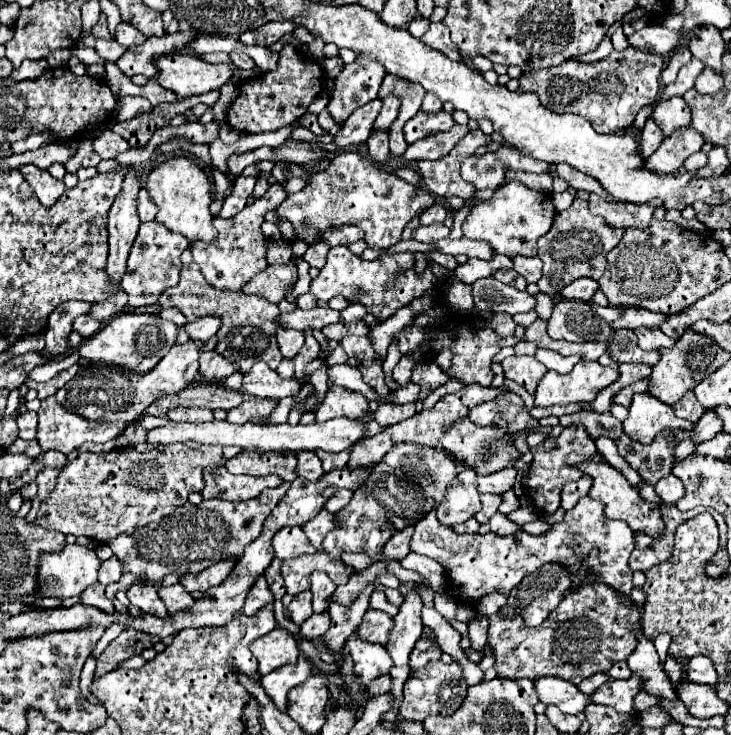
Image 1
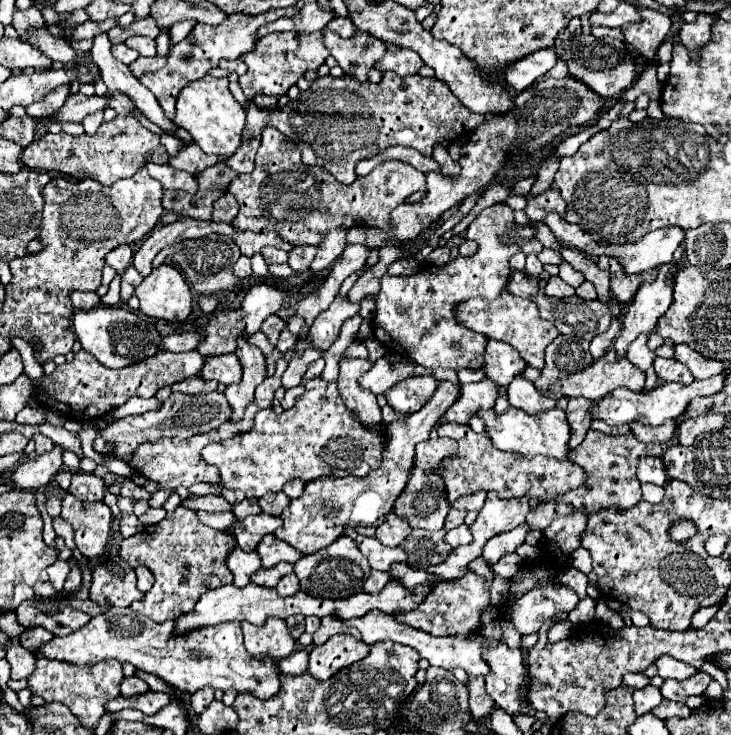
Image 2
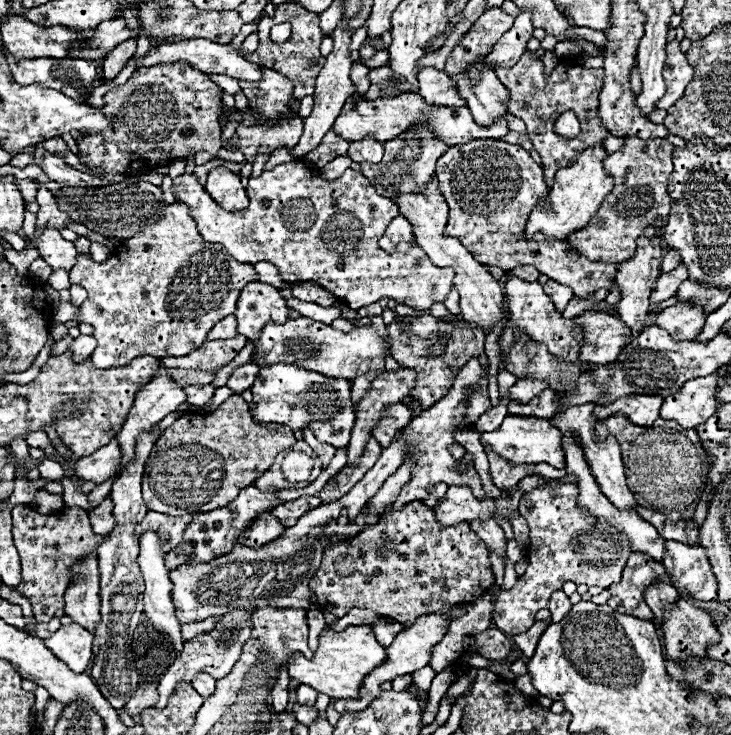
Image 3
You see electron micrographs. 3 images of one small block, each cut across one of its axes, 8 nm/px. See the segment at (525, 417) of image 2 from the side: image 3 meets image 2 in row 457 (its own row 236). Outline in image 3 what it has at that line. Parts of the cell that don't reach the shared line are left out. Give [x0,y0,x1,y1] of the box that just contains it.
[524,146,614,240]

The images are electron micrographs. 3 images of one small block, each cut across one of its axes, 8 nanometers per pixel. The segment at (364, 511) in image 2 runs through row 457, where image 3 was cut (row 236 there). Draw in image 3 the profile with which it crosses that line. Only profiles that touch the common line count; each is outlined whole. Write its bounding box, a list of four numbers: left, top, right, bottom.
[382,216,414,244]

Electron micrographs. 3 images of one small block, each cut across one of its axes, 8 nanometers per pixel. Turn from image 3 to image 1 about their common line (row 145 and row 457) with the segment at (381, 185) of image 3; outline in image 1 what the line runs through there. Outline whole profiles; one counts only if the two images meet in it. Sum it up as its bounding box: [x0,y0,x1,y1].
[384,444,458,504]

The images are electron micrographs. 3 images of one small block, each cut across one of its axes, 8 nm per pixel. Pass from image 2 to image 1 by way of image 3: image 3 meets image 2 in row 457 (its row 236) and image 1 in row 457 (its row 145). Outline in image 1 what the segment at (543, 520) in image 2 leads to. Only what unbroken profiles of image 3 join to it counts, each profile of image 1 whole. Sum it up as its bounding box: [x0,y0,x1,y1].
[616,430,674,486]

